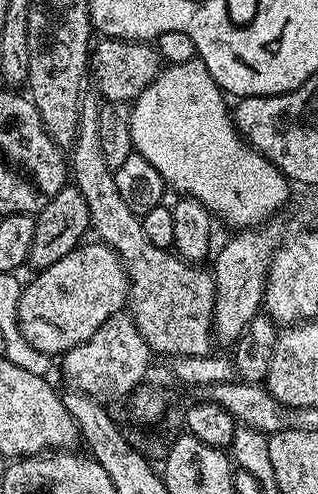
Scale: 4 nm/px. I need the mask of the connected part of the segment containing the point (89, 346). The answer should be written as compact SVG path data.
M123 310L112 314L92 338L80 342L61 357L62 372L71 389L95 396L97 400L111 402L117 396L129 397L134 389L143 383L146 371L150 368L152 353L144 342L140 330L136 330L134 319L129 311Z

